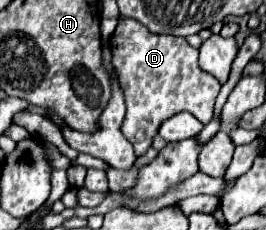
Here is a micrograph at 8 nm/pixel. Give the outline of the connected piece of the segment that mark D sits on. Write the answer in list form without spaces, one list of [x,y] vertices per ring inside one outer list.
[[[128,19],[126,23],[118,23],[110,39],[110,51],[126,101],[122,133],[134,145],[136,155],[144,155],[152,145],[152,139],[158,135],[160,123],[180,111],[192,113],[202,123],[212,119],[220,83],[200,69],[198,51],[192,49],[184,37],[154,35],[138,21]]]

